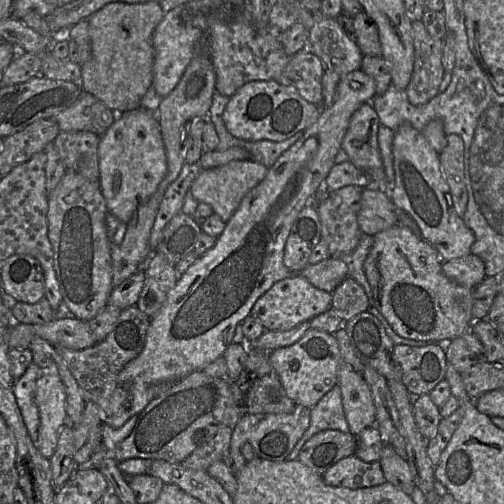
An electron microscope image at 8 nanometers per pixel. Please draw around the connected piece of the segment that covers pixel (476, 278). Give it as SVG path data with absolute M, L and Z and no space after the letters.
M474 254L443 261L444 274L461 286L474 289L486 277L482 259Z

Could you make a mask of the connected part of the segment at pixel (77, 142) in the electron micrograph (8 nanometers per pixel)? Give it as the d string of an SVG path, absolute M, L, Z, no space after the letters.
M60 131L53 141L66 170L79 173L90 181L100 180L99 142L100 136L89 131Z

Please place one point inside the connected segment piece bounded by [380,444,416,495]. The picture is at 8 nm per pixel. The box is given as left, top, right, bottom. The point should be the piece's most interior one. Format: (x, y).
(396, 470)

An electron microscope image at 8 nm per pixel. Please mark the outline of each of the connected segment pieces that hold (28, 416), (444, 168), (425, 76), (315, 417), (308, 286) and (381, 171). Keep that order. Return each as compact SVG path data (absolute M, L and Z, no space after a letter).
M31 363L25 373L15 380L12 387L28 435L35 444L40 425L39 410L36 404L36 382L41 371L36 364Z
M456 134L447 135L447 145L439 154L441 172L450 188L451 204L457 215L462 218L468 202L464 182L464 142Z
M422 20L412 22L414 40L414 69L405 89L412 105L428 103L439 94L444 76L442 65L443 39L431 36Z
M338 384L310 409L310 425L286 460L296 460L304 444L315 434L327 429L350 432L343 409L341 388Z
M293 274L276 282L253 305L250 315L258 319L266 331L288 331L332 307L332 293L314 287L305 277Z
M363 103L351 116L341 148L347 153L349 161L371 181L370 186L384 189L385 169L378 144L380 120L371 103Z

